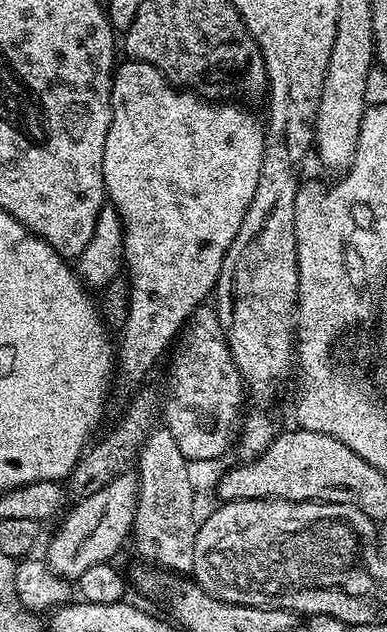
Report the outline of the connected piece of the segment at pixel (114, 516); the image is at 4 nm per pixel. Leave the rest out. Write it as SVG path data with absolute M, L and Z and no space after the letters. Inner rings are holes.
M134 475L118 476L109 486L79 500L71 513L62 517L63 525L51 536L47 544L45 563L50 571L65 580L77 582L89 566L114 561L119 547L128 543L135 527L135 511L139 505L139 481ZM67 516L67 517L66 517Z

